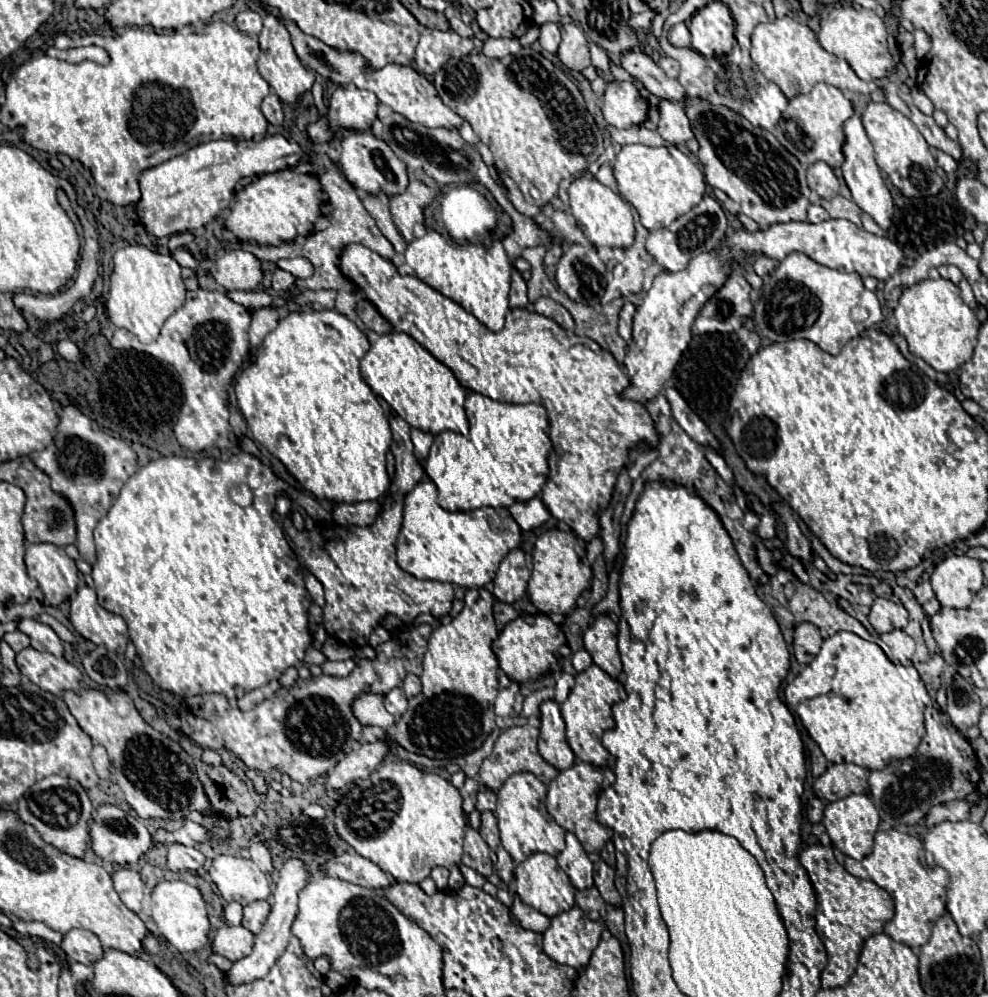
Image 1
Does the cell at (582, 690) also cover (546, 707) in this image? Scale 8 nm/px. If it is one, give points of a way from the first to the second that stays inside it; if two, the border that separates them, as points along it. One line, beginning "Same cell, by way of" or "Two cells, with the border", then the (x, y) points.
Two cells, with the border (561, 705), (561, 715), (563, 716), (566, 725), (565, 735), (567, 738), (567, 743), (569, 743), (569, 747), (571, 747), (577, 759)

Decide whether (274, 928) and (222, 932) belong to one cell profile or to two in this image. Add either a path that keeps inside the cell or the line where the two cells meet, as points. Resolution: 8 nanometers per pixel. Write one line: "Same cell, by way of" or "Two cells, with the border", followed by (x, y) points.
Two cells, with the border (233, 962), (238, 961), (239, 959), (242, 959), (243, 957), (249, 955), (250, 950), (252, 950), (253, 948), (254, 934)

